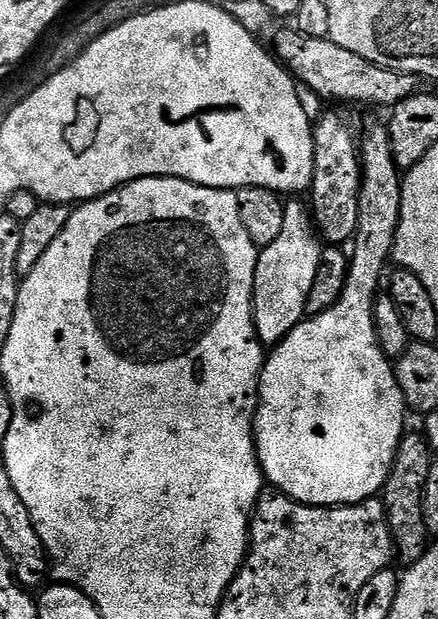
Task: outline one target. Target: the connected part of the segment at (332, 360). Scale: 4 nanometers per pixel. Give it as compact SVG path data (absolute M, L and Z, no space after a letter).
M387 125L372 126L358 142L358 153L362 173L360 176L360 211L358 212L358 228L354 235L356 247L350 250L348 264L348 278L344 282L344 289L340 291L339 298L324 310L321 314L313 314L305 317L304 321L293 328L281 342L276 343L274 349L267 355L264 371L260 373L260 397L256 404L256 417L254 419L254 437L256 440L256 454L260 458L260 469L264 477L275 489L287 498L293 498L295 502L304 502L308 506L357 506L368 498L377 497L383 491L388 478L392 474L392 467L397 459L396 453L400 447L400 439L406 433L404 427L404 414L406 407L402 388L398 388L396 371L393 363L382 352L378 344L378 336L374 332L374 316L372 304L378 297L380 286L380 273L384 265L392 258L392 243L396 241L396 229L400 223L400 187L402 185L401 171L396 168L396 161L390 148Z

